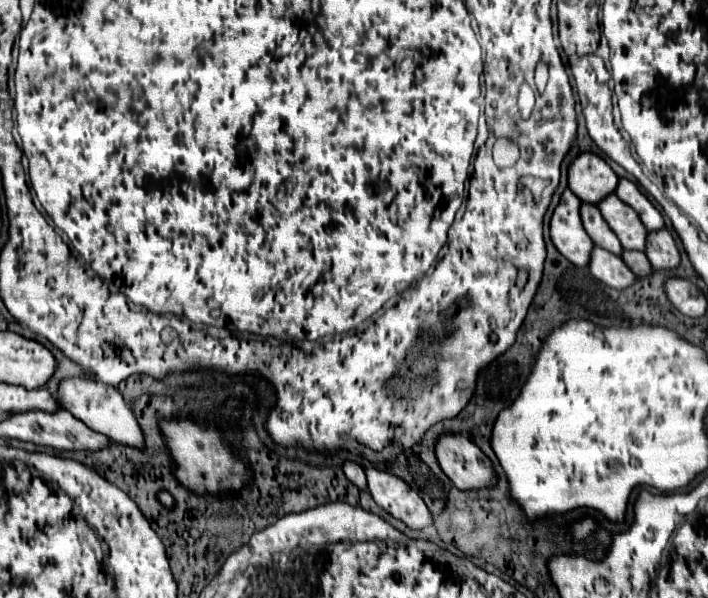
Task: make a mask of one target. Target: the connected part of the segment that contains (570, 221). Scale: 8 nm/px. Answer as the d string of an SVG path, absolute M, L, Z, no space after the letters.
M566 189L560 197L558 207L550 219L550 237L554 247L574 265L586 267L590 261L590 251L594 247L592 239L580 221L580 199Z

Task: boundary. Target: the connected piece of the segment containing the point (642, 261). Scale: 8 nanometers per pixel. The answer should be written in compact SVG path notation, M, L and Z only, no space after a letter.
M624 249L620 257L624 259L624 263L626 263L626 265L634 271L634 275L638 275L638 277L644 277L644 275L648 275L648 273L652 271L652 265L650 265L648 257L646 257L642 251L628 251L628 249Z

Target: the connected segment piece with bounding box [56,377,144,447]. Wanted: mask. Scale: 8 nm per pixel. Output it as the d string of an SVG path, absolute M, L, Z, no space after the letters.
M74 377L74 379L64 379L58 385L58 405L66 411L70 411L74 417L78 417L80 421L84 421L90 429L118 441L124 445L132 445L132 447L142 447L144 445L144 437L142 431L138 427L138 421L130 409L130 405L126 405L122 393L106 383L98 383L92 379L82 379L82 377Z

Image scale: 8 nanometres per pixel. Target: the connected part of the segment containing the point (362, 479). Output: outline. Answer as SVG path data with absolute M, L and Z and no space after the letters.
M346 461L342 469L344 469L344 475L346 475L356 487L366 489L366 475L364 475L364 469L362 469L358 463L354 463L354 461Z

